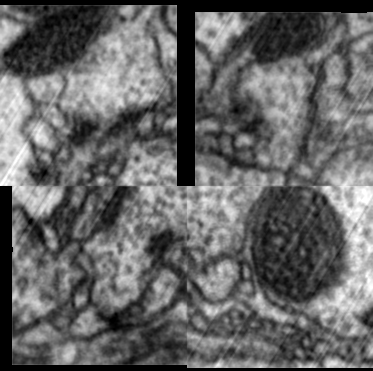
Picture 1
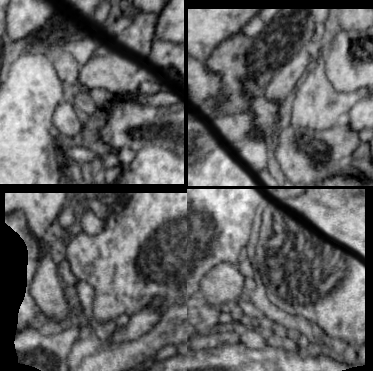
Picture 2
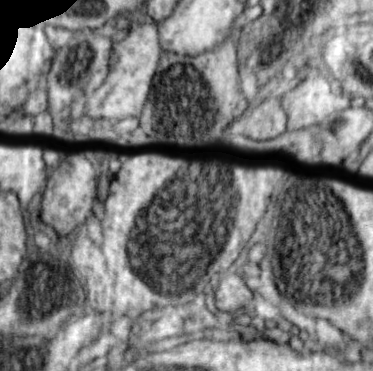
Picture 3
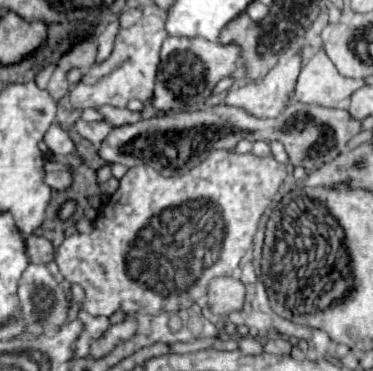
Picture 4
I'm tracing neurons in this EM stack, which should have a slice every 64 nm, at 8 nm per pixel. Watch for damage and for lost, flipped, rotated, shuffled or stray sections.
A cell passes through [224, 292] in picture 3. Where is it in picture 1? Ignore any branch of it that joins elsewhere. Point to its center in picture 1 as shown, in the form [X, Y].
[215, 280]

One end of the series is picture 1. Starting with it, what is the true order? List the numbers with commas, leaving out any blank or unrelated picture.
1, 2, 4, 3

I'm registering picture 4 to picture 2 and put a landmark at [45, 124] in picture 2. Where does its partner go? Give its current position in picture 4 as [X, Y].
[36, 141]

